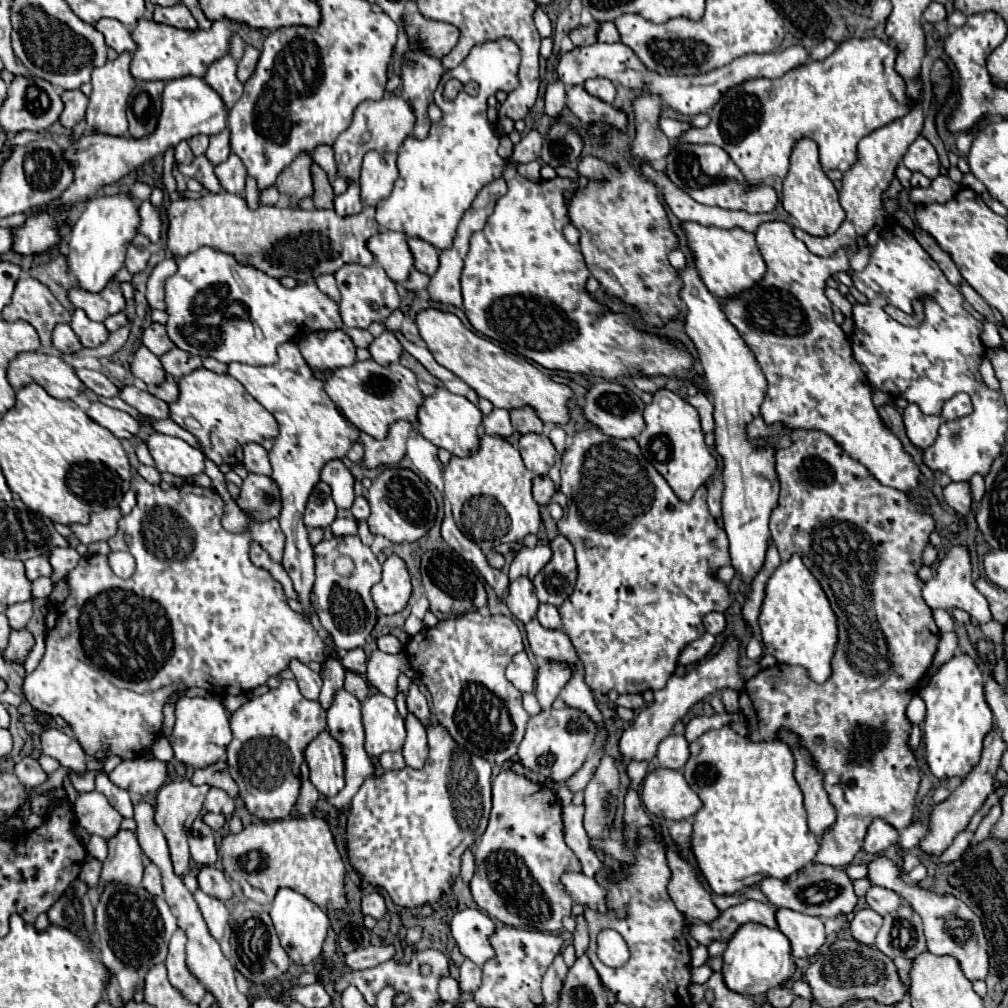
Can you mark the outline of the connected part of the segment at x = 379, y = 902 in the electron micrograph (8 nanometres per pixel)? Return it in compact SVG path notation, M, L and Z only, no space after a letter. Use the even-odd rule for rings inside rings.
M372 892L368 896L362 898L362 914L364 916L372 916L376 920L382 920L386 914L386 904L384 904L384 896L380 892Z

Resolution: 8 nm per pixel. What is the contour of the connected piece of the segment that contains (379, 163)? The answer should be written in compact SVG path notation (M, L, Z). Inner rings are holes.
M380 152L366 154L358 182L362 188L362 204L374 206L378 200L386 198L396 178L398 168L396 158L392 154L380 154Z

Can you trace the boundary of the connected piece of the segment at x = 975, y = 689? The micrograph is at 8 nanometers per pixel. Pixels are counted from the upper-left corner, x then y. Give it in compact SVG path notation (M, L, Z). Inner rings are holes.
M956 654L932 674L928 686L920 690L920 696L926 704L922 732L930 772L938 778L964 778L978 764L982 740L992 730L994 722L992 710L984 696L984 678L978 662L968 654Z

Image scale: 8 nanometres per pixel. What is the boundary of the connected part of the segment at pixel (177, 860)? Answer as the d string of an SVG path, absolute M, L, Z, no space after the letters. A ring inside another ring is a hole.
M182 780L182 782L170 782L166 786L160 788L158 792L158 804L156 804L156 824L162 828L166 840L168 840L168 848L170 848L170 856L172 856L172 864L174 864L174 872L184 878L184 874L188 872L188 864L190 864L190 852L188 852L188 842L186 842L186 826L190 826L202 812L202 804L204 798L208 794L210 786L202 784L202 786L194 786L190 780Z

